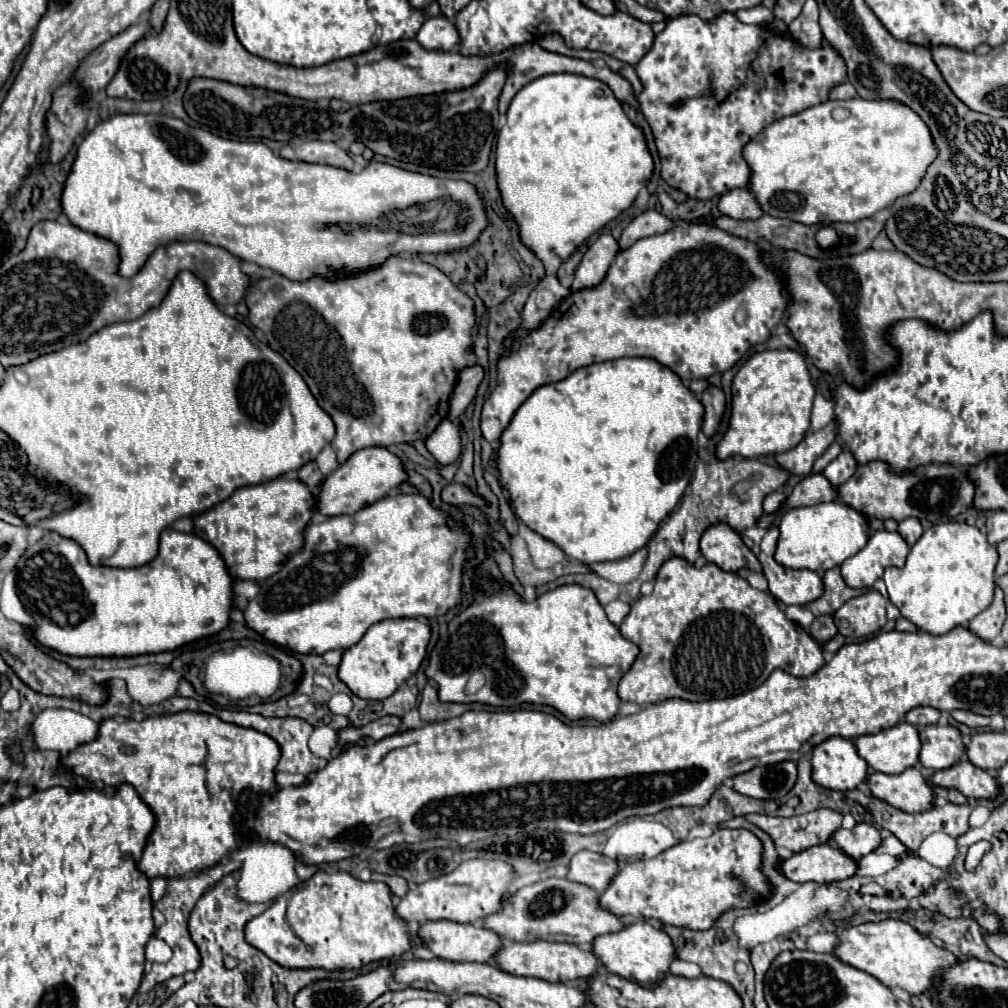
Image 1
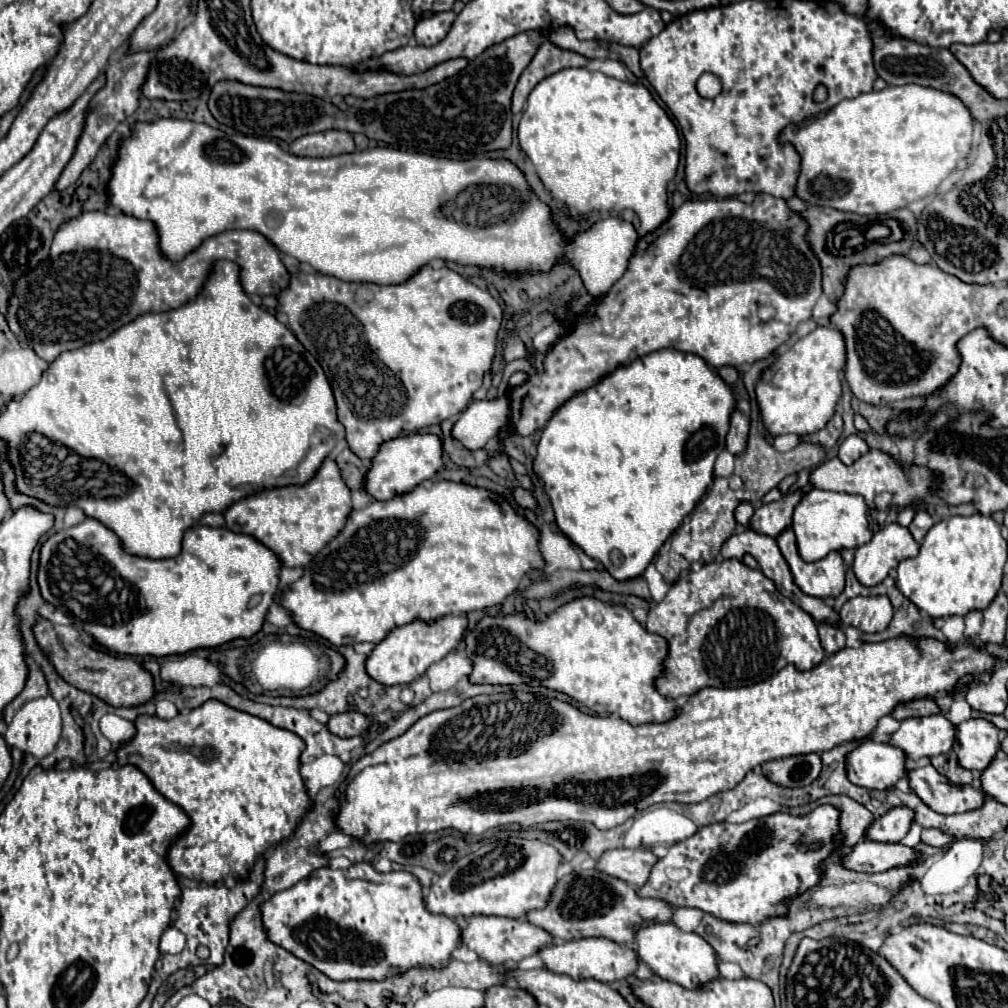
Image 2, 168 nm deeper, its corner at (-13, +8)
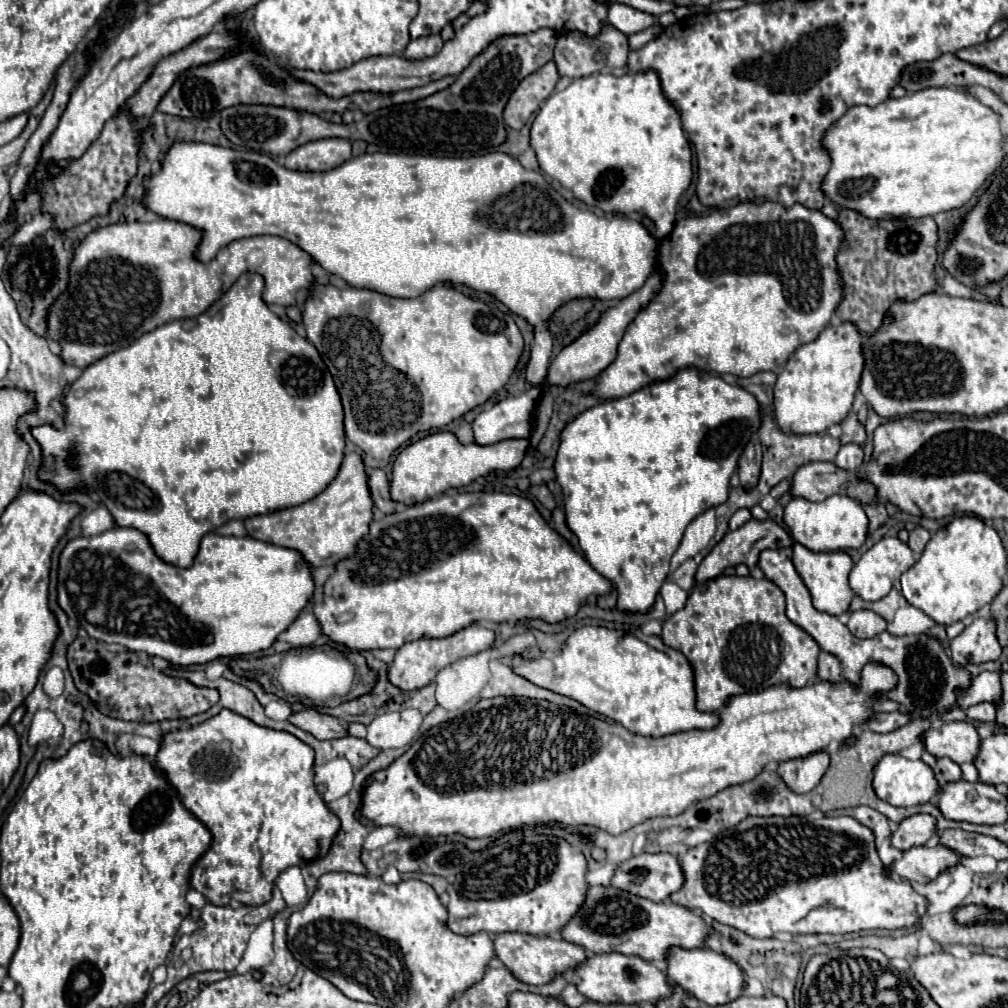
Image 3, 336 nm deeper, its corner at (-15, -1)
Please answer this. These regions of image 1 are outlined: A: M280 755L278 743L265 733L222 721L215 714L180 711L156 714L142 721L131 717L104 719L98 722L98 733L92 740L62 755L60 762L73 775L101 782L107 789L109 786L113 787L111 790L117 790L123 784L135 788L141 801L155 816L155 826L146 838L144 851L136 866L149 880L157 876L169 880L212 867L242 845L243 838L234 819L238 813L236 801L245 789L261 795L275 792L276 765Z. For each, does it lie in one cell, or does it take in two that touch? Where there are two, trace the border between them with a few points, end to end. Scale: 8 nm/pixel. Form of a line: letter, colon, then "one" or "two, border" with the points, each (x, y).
A: one

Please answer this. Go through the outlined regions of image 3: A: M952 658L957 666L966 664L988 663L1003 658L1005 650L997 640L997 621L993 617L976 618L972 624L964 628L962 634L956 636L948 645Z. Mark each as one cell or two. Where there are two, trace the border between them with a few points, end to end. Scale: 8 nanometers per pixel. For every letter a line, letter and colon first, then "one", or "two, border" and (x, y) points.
A: one

